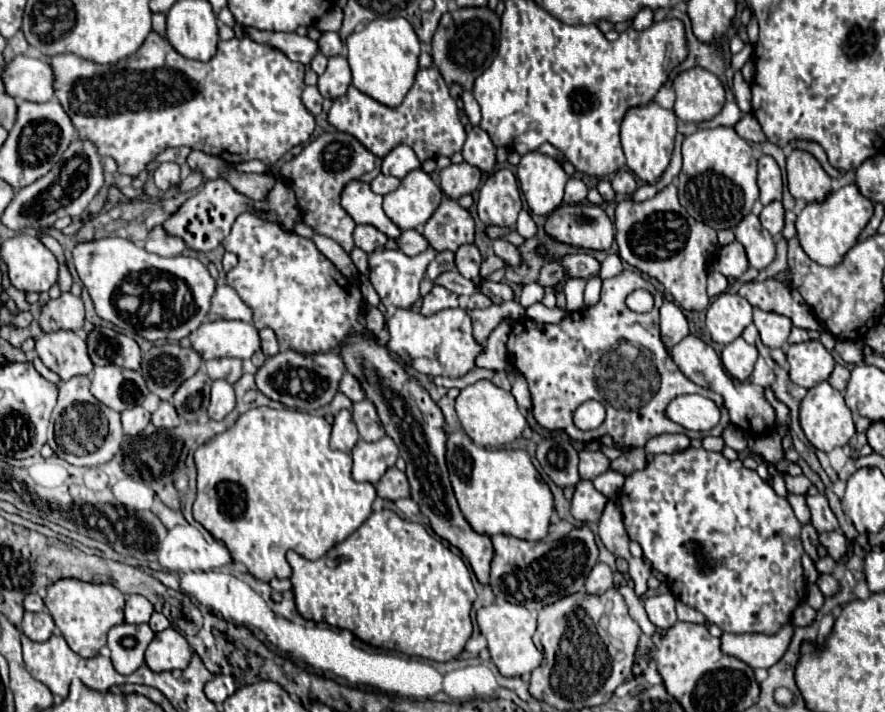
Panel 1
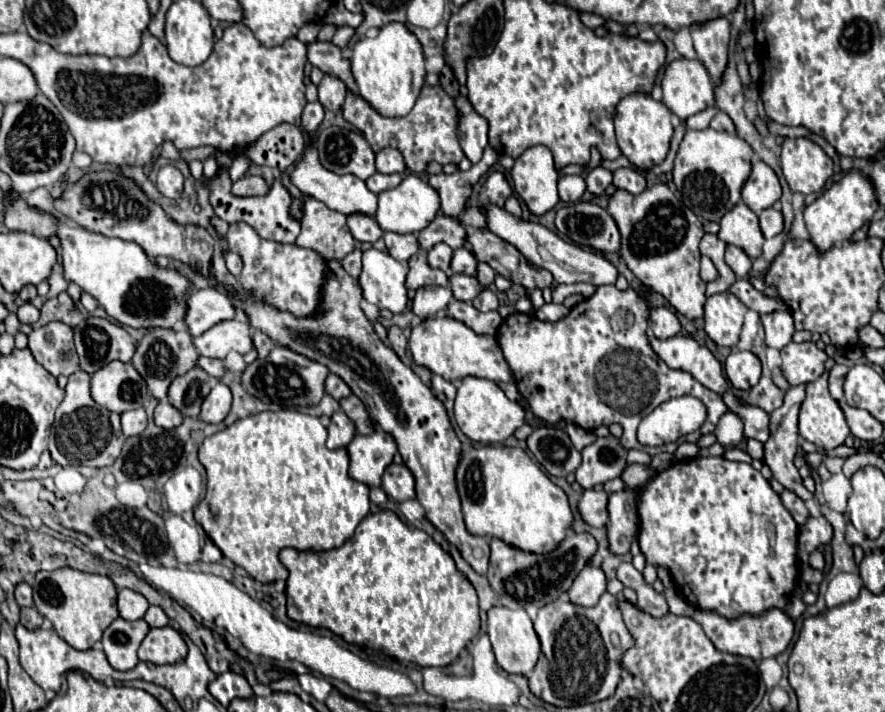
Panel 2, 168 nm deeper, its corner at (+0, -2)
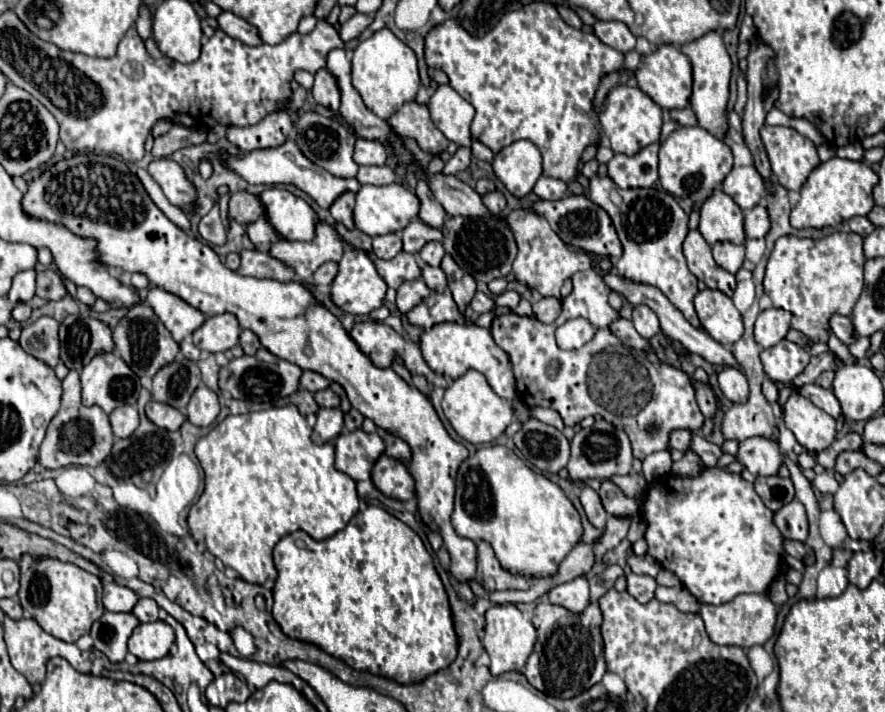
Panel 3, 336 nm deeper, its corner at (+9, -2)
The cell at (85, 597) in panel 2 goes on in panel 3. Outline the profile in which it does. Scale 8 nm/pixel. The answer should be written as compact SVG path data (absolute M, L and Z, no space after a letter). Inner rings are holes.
M22 556L20 560L20 604L48 634L64 642L76 642L82 634L88 634L92 624L106 612L102 604L102 582L98 576L60 560L44 558L32 560Z

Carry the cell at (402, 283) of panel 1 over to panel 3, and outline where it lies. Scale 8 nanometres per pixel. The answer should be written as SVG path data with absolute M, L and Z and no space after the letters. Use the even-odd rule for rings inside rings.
M346 248L338 266L340 266L338 276L332 282L332 300L336 302L336 306L340 306L344 312L350 312L350 314L370 314L372 310L380 308L384 304L388 286L386 286L384 278L376 272L374 262L368 258L368 254L364 250Z

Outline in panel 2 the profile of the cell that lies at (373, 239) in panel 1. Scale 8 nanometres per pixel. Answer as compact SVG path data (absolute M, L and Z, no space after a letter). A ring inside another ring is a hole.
M361 212L349 214L347 226L357 242L371 242L373 244L375 240L379 240L383 236L383 230L377 226L375 218L369 214L361 214Z

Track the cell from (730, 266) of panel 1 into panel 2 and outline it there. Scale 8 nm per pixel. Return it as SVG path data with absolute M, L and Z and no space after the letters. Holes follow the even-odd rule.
M727 246L725 262L735 272L737 278L745 278L749 274L749 270L751 270L751 258L745 256L745 252L741 248L737 248L737 246Z

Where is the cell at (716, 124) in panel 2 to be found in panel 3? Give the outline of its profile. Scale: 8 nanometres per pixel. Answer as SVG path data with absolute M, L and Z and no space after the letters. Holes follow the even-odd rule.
M684 108L684 110L672 110L670 112L670 118L680 122L682 126L698 126L698 118L694 114L692 108Z

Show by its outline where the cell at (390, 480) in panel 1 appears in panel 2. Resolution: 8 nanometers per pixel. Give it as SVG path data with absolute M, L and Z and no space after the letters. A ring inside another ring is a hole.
M391 464L385 470L381 488L395 502L405 502L405 500L415 498L415 478L405 464Z

